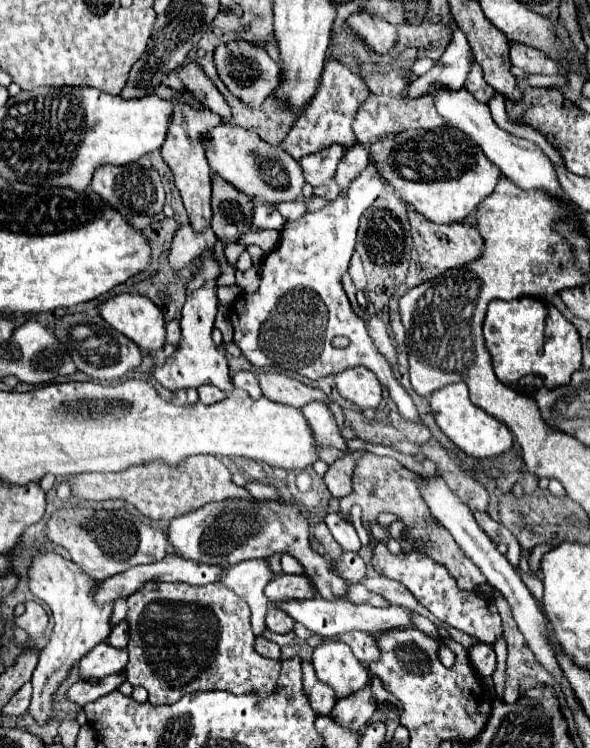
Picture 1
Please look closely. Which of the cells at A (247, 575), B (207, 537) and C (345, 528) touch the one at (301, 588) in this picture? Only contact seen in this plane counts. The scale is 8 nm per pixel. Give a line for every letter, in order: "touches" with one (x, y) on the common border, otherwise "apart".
A: touches (265, 595)
B: touches (312, 582)
C: apart

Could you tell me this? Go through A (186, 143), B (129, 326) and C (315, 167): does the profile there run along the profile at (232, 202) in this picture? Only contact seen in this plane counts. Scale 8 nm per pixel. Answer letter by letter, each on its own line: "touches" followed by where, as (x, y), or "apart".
A: touches (210, 201)
B: apart
C: apart

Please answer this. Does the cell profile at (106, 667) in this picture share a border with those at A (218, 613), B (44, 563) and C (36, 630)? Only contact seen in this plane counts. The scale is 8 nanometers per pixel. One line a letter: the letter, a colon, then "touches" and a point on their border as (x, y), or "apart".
A: touches (128, 658)
B: touches (88, 652)
C: apart

